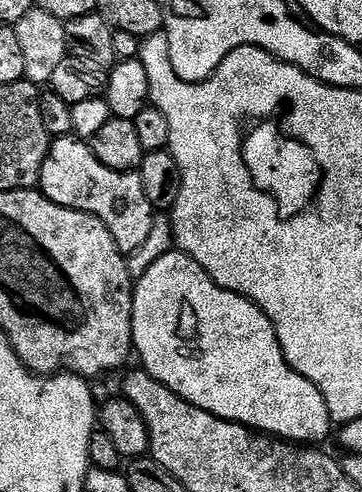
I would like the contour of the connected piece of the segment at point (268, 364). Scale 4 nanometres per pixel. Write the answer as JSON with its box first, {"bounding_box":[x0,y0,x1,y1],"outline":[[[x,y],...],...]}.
{"bounding_box":[132,250,332,446],"outline":[[[171,250],[164,254],[164,258],[156,258],[145,274],[137,277],[132,306],[132,338],[133,351],[142,359],[141,367],[149,376],[168,386],[168,390],[184,398],[184,402],[216,418],[303,446],[321,445],[330,428],[332,432],[324,394],[320,394],[318,387],[286,361],[280,338],[276,338],[268,314],[248,298],[221,288],[206,273],[204,266],[188,258],[188,254]]]}

